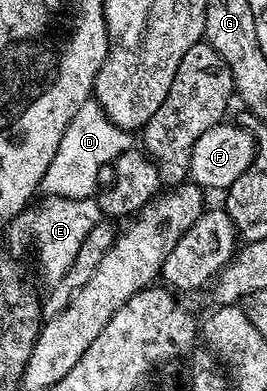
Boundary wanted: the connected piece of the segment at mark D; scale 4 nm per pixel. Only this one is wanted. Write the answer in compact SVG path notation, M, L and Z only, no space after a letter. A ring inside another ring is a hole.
M95 100L83 102L78 112L74 112L74 120L70 120L66 132L62 132L62 144L58 144L58 152L54 152L54 160L50 160L50 168L42 176L39 193L71 199L93 197L98 190L98 168L113 164L120 154L133 149L132 138L129 131L112 123Z

